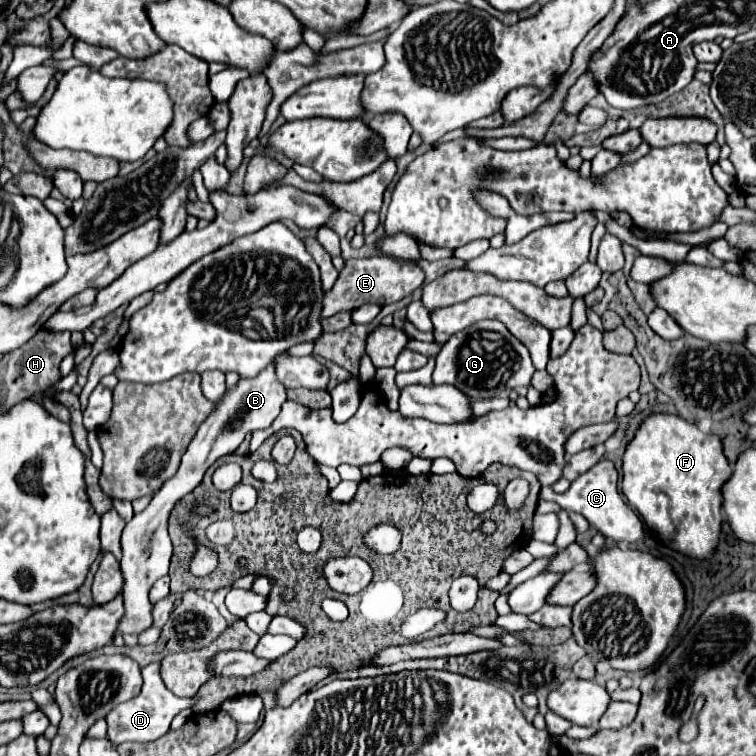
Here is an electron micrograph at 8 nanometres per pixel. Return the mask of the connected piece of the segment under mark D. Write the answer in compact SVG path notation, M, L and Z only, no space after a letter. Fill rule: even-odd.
M148 664L142 668L142 690L136 698L118 704L116 708L112 708L106 716L108 722L108 738L112 740L114 746L122 744L122 742L152 742L158 740L160 736L164 736L170 730L170 722L172 718L184 710L190 708L194 704L194 698L178 698L174 696L162 682L160 678L160 664Z

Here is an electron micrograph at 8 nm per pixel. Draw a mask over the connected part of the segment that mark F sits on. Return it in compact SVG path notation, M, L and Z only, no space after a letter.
M650 414L638 426L634 438L628 442L622 456L622 492L632 508L638 510L644 524L656 532L674 550L694 556L708 558L716 548L716 538L720 536L722 524L722 484L730 478L732 470L722 450L722 440L716 434L702 432L694 422L682 420L676 414Z

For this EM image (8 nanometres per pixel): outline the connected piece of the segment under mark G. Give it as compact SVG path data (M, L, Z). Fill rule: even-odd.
M480 320L468 330L454 334L438 352L432 374L434 384L452 384L470 398L494 398L502 390L528 386L534 366L528 350L498 320Z

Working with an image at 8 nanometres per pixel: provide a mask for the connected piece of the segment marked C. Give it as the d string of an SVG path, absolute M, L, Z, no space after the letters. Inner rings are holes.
M602 460L592 470L580 474L566 492L558 494L550 486L544 486L540 490L540 498L556 502L562 510L574 510L574 512L582 514L590 522L590 526L594 526L598 532L604 534L604 538L610 538L614 542L628 542L628 544L640 542L646 536L644 524L638 518L638 514L624 502L616 484L618 484L618 472L616 472L614 464L610 460Z

